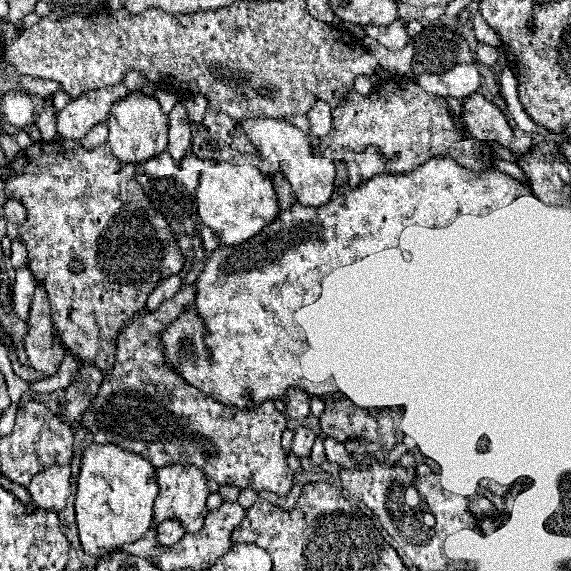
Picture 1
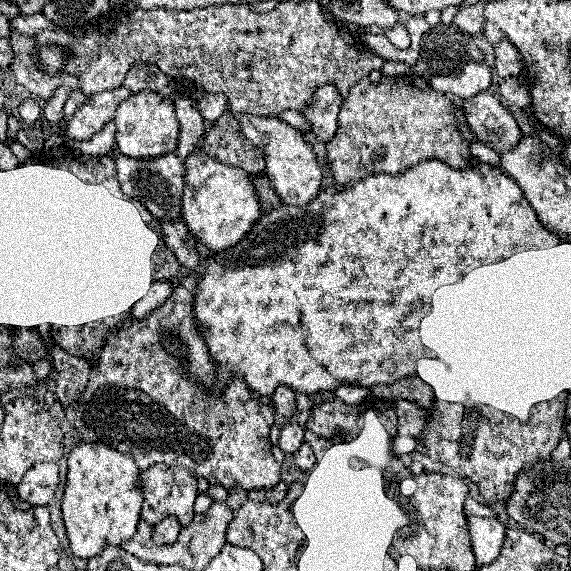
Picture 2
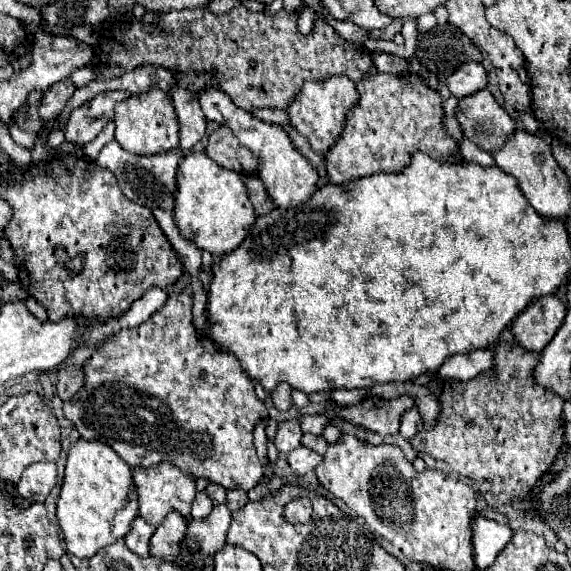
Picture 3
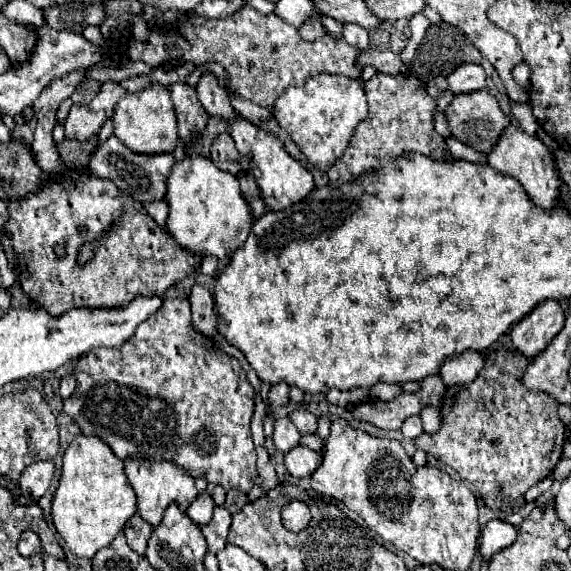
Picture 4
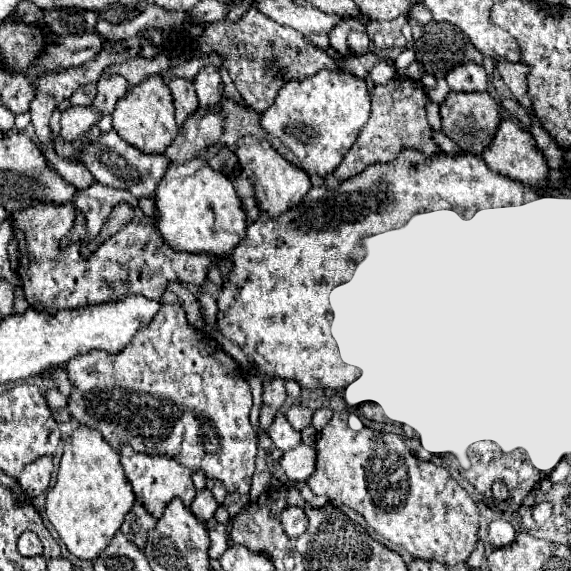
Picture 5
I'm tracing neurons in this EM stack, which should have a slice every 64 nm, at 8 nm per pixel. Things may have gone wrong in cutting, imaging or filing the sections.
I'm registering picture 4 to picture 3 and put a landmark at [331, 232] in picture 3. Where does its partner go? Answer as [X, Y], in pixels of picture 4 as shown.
[331, 232]

